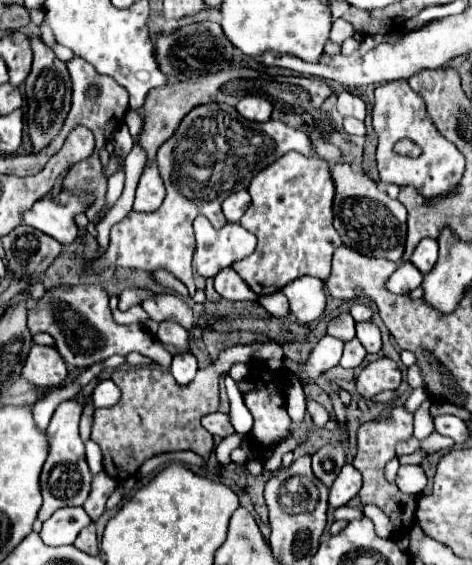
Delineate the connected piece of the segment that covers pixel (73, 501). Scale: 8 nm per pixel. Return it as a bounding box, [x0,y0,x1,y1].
[39,398,93,522]

